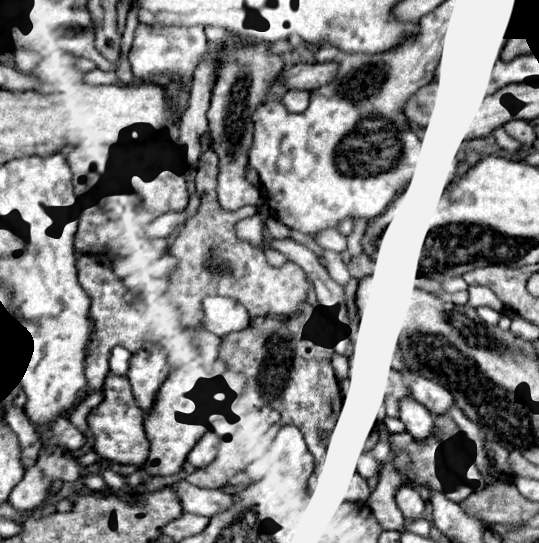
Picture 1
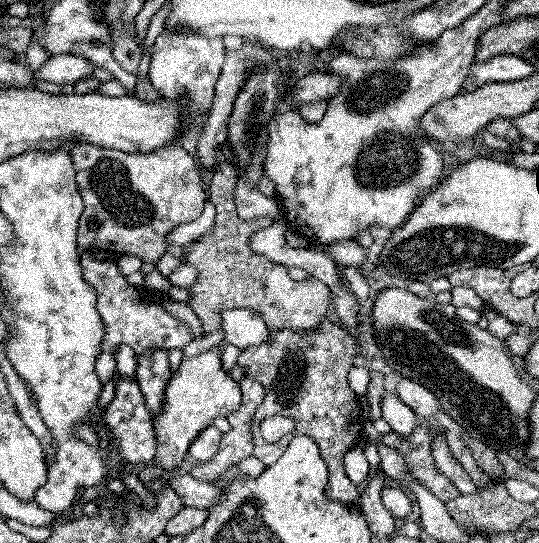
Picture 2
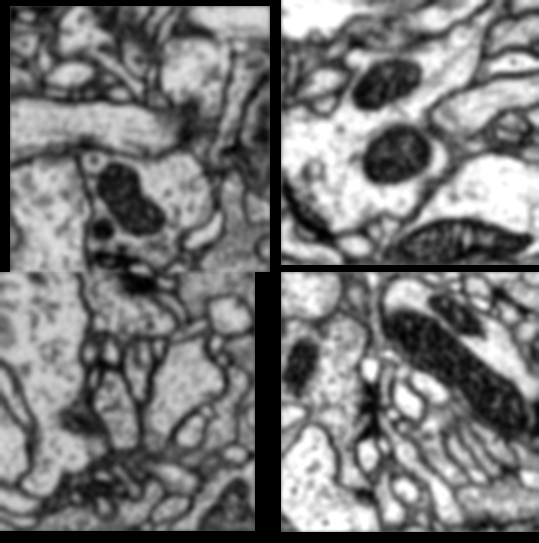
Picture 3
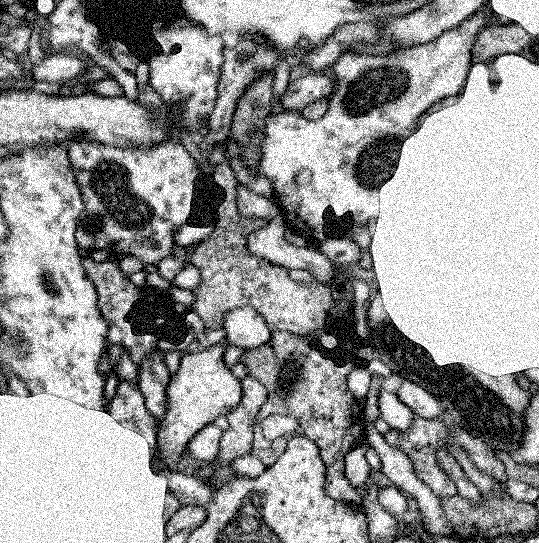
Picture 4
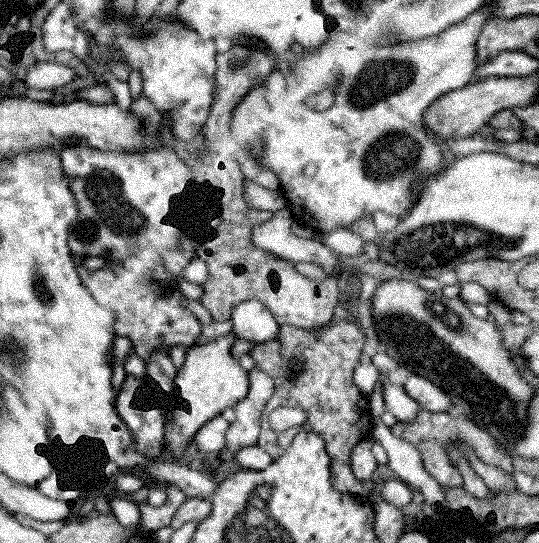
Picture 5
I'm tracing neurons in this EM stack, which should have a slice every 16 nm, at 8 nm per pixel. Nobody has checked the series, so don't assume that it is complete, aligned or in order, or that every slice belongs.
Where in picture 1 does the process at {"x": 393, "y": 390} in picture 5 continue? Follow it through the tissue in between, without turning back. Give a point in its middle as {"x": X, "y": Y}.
{"x": 419, "y": 421}

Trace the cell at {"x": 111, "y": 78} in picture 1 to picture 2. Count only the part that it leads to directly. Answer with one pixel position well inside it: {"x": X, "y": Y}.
{"x": 113, "y": 88}

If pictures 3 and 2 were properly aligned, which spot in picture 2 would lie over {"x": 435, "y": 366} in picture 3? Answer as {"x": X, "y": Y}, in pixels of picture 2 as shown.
{"x": 424, "y": 378}

